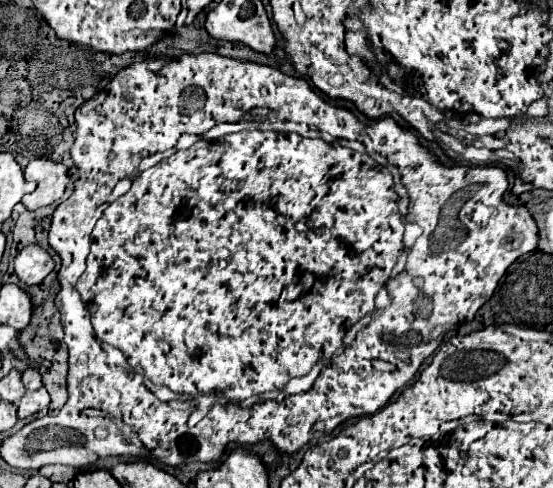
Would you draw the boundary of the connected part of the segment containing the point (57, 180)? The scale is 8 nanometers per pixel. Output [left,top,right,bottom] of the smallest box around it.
[22,158,70,210]

